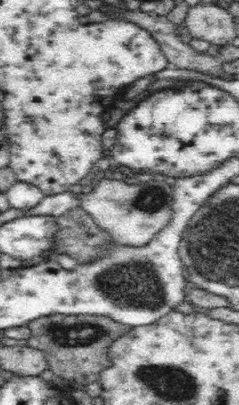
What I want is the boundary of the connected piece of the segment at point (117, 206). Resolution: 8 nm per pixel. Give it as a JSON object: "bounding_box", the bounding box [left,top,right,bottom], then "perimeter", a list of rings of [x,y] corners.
{"bounding_box":[80,176,174,248],"perimeter":[[[116,176],[112,180],[104,178],[98,186],[92,186],[84,192],[80,208],[88,216],[92,216],[100,228],[110,232],[112,240],[116,240],[118,246],[144,248],[174,218],[174,192],[172,186],[158,180],[144,184],[136,180],[124,180],[122,176]]]}

